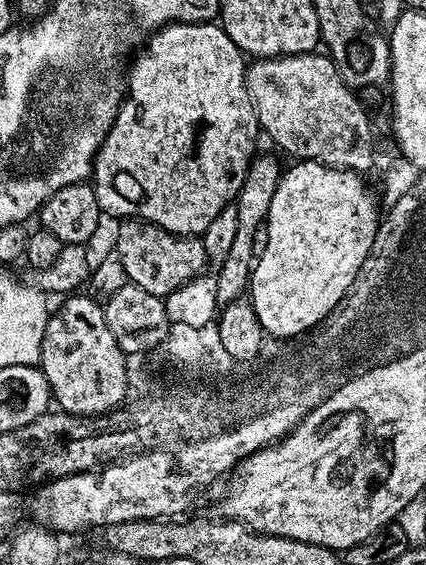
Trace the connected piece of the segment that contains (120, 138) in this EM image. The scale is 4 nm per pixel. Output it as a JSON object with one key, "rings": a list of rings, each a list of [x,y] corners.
{"rings":[[[208,21],[205,23],[168,23],[166,27],[160,27],[138,48],[134,59],[135,64],[132,65],[131,72],[126,72],[125,75],[123,103],[115,115],[109,133],[103,138],[103,144],[95,155],[93,186],[97,193],[100,212],[107,214],[108,211],[111,215],[119,215],[118,217],[143,219],[146,223],[155,223],[158,227],[164,227],[166,231],[172,231],[175,235],[202,236],[212,224],[213,219],[217,217],[217,213],[225,209],[227,204],[230,204],[238,195],[247,171],[251,168],[251,161],[257,154],[255,142],[261,128],[255,106],[249,97],[245,56],[237,45],[233,45],[233,41],[224,33],[218,22]]]}

